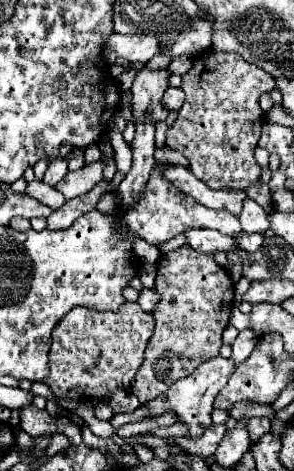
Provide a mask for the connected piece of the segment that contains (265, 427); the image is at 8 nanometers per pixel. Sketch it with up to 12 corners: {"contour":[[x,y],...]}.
{"contour":[[253,417],[247,428],[252,443],[271,431],[268,418]]}

